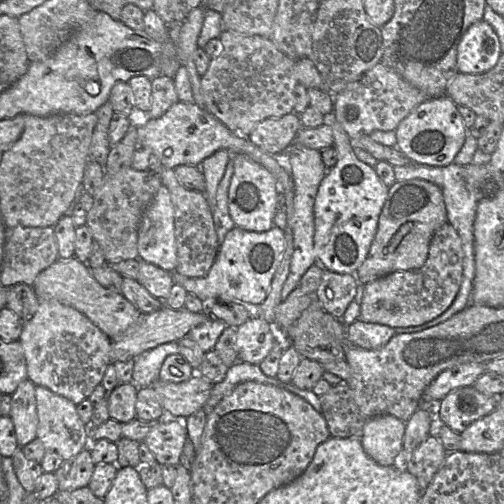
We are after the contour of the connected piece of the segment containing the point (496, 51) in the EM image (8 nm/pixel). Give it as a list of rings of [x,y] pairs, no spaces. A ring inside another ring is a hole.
[[[482,19],[467,29],[458,44],[458,72],[464,74],[487,72],[496,65],[501,53],[497,34]]]

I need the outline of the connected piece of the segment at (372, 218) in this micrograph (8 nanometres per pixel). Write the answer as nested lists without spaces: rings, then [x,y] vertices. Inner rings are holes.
[[[334,114],[324,117],[333,130],[337,162],[327,170],[316,195],[314,250],[324,269],[350,274],[357,271],[369,253],[389,187],[380,180],[373,167],[355,156],[350,138]]]

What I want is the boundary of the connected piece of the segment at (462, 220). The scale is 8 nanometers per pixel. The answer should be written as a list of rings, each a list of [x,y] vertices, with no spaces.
[[[411,163],[406,166],[394,166],[396,181],[422,179],[437,185],[441,189],[446,206],[448,222],[459,234],[464,251],[464,270],[462,283],[454,301],[448,307],[448,309],[446,309],[441,315],[433,320],[421,325],[410,327],[393,327],[397,334],[420,332],[429,327],[436,326],[448,320],[454,314],[462,311],[470,304],[473,278],[475,276],[474,221],[476,217],[477,204],[479,201],[467,189],[463,178],[463,170],[464,166],[455,163],[451,163],[447,166],[419,165],[417,163]]]

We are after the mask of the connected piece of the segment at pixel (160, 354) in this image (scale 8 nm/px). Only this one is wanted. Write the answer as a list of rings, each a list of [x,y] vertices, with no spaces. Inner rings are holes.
[[[177,341],[159,345],[139,355],[134,360],[132,383],[137,387],[150,387],[159,380],[159,373],[164,360],[180,353]]]

